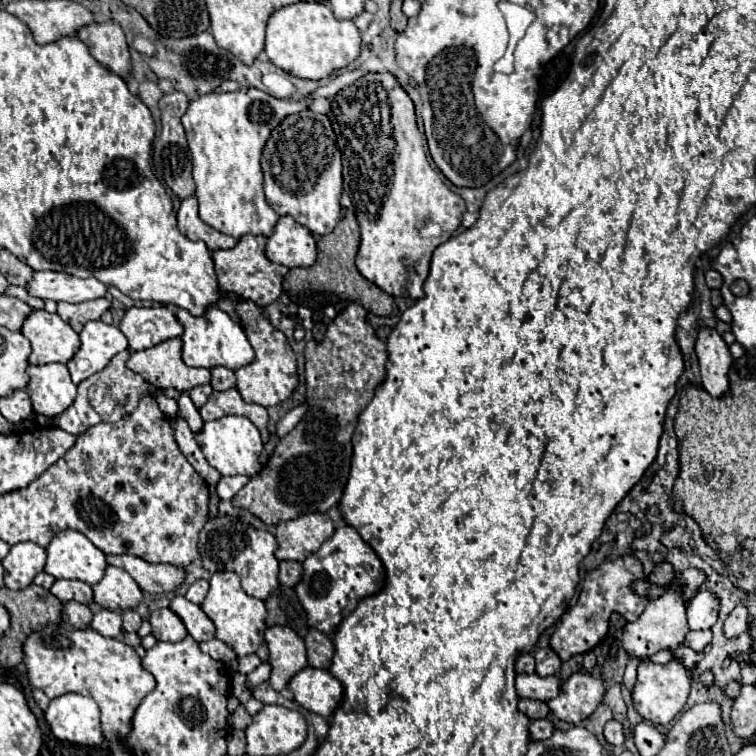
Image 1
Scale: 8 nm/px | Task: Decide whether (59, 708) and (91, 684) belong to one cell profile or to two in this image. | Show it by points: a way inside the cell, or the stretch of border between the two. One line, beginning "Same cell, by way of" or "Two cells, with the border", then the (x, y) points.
Two cells, with the border (51, 700), (71, 692), (92, 697), (99, 705), (101, 728), (105, 740)

